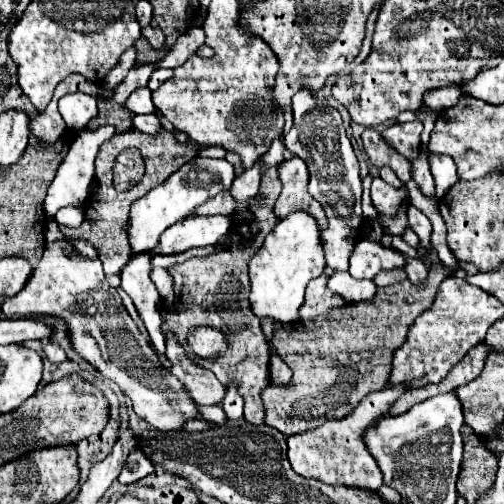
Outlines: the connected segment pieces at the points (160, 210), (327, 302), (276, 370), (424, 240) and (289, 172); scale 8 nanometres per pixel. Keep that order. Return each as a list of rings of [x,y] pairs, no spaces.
[[[195,157],[183,167],[179,167],[169,179],[165,179],[159,187],[151,189],[147,195],[137,199],[131,205],[129,221],[127,221],[127,237],[131,243],[131,257],[151,251],[157,247],[159,235],[177,223],[179,219],[185,219],[195,213],[195,209],[209,199],[213,199],[223,189],[229,189],[235,179],[235,169],[225,159],[209,159],[209,157]]]
[[[319,275],[307,285],[305,301],[299,309],[299,319],[315,319],[319,315],[329,315],[345,303],[345,299],[327,289],[327,275]]]
[[[271,351],[271,383],[277,383],[277,387],[289,387],[291,383],[291,369],[287,367],[287,363],[283,363],[279,359],[279,355],[275,355],[275,351]]]
[[[409,207],[407,217],[409,217],[409,225],[411,225],[411,229],[419,235],[419,241],[421,241],[421,253],[423,253],[423,255],[433,253],[433,247],[429,245],[429,243],[431,243],[431,223],[429,223],[429,219],[427,219],[417,207]]]
[[[297,157],[285,159],[279,163],[279,179],[283,183],[281,195],[275,201],[275,215],[277,219],[283,219],[285,215],[293,211],[307,211],[311,213],[319,227],[327,227],[327,219],[323,213],[323,207],[309,195],[307,191],[307,181],[309,181],[309,171],[305,169],[303,161]]]

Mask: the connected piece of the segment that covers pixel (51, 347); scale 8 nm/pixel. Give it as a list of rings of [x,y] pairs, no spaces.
[[[43,339],[43,351],[45,351],[45,355],[47,355],[47,359],[51,361],[51,363],[63,363],[67,357],[65,357],[65,351],[59,347],[59,345],[55,345],[55,343],[49,343],[49,339]]]

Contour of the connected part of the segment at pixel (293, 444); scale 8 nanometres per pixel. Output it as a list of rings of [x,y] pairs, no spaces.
[[[407,383],[387,385],[383,391],[375,391],[375,393],[367,395],[365,399],[361,399],[361,403],[355,407],[355,411],[351,415],[347,415],[345,419],[327,421],[327,423],[323,423],[321,427],[313,429],[313,431],[291,435],[287,439],[287,445],[289,445],[287,455],[289,455],[291,467],[299,475],[303,475],[307,479],[323,481],[327,485],[349,485],[349,487],[361,487],[361,489],[369,489],[369,491],[379,489],[383,485],[381,471],[379,471],[375,459],[365,449],[365,445],[361,441],[361,433],[373,421],[389,415],[389,407],[405,391],[409,391]]]

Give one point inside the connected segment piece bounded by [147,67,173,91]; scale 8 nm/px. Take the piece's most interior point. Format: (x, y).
(159, 75)

